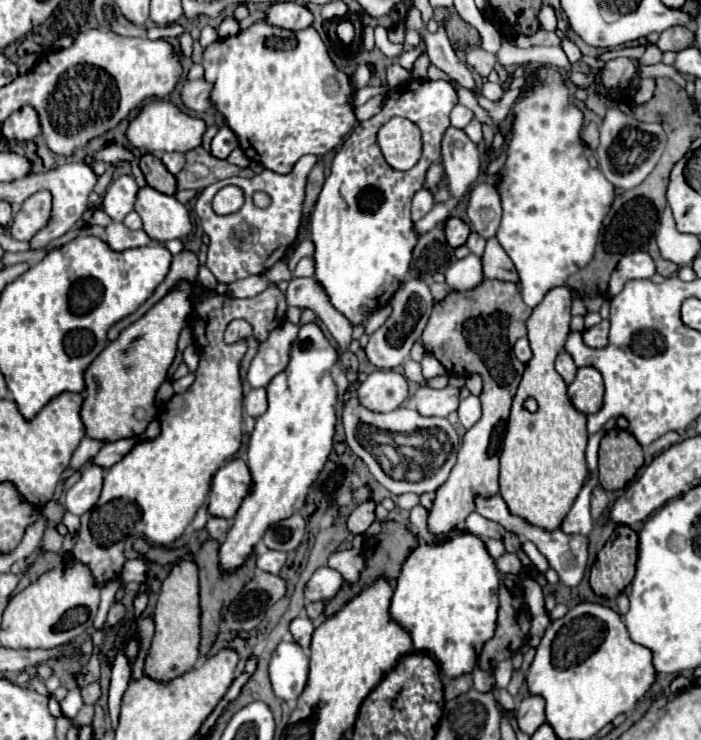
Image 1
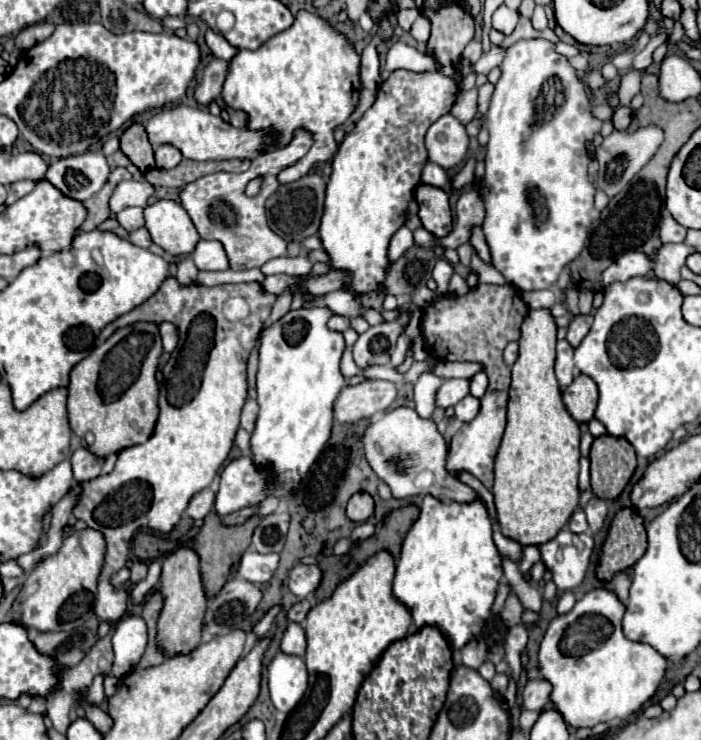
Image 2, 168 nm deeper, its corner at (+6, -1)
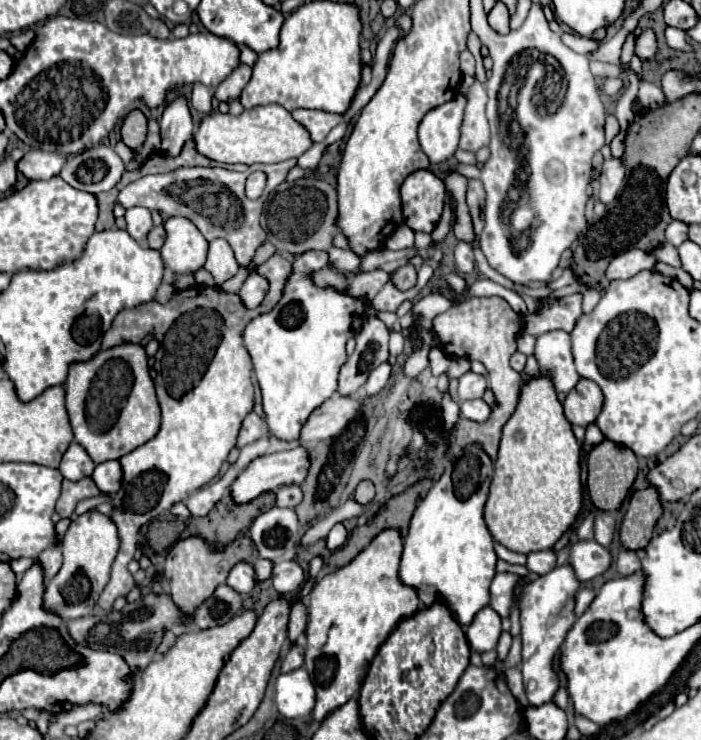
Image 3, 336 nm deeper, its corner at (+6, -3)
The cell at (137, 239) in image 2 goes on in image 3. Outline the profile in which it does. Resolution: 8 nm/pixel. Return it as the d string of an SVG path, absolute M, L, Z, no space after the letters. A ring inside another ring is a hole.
M158 225L154 227L150 233L148 233L148 243L152 249L160 249L164 245L164 239L166 239L166 229L164 225Z

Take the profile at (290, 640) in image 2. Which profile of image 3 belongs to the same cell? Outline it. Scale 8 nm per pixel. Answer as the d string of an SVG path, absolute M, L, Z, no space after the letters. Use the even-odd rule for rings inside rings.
M292 645L282 661L282 673L290 673L304 665L304 649L300 645Z

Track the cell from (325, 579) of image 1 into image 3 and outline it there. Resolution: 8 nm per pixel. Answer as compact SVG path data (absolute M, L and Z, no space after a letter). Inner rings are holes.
M274 561L272 567L272 583L274 589L282 595L298 591L306 581L302 567L296 561Z

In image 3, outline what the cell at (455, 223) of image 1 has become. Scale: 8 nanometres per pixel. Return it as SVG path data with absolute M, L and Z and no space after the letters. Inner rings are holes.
M418 169L402 183L402 215L412 231L432 233L444 207L444 183L430 169Z

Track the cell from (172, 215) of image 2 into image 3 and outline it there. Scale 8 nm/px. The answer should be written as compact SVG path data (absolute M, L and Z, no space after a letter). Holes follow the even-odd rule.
M170 217L164 221L166 227L166 243L160 249L162 261L176 273L176 275L184 275L184 273L196 273L208 255L208 241L202 237L202 233L198 233L198 227L192 221L186 221L186 217Z

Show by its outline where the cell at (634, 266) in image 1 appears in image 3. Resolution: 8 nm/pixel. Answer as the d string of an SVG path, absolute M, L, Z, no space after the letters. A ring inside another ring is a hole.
M630 249L618 257L614 257L606 269L606 277L610 281L614 279L630 279L636 273L640 273L642 269L654 269L656 263L656 255L654 253L646 253L640 249Z

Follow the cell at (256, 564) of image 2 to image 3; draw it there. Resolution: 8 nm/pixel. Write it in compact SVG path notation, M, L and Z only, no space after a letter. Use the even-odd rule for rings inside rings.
M246 563L234 565L234 569L230 571L230 575L228 575L228 579L226 579L226 585L232 587L236 593L246 595L246 593L256 585L252 565L246 565Z

